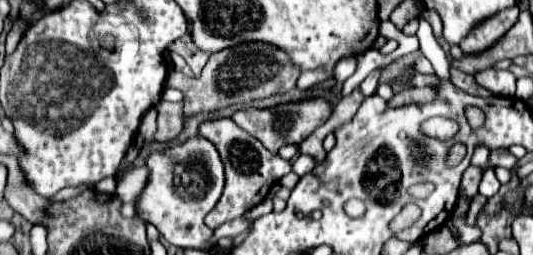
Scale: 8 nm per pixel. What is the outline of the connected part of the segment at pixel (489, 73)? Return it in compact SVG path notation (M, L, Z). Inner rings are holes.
M486 69L482 73L474 75L476 83L486 87L488 91L492 91L494 95L502 95L502 97L514 97L516 91L516 77L512 71L500 71L500 69Z

